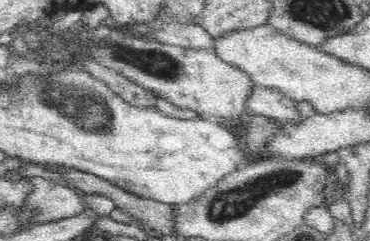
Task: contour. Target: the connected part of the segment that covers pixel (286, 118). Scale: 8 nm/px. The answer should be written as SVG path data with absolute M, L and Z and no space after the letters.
M255 85L251 97L247 99L245 115L264 115L267 118L278 119L284 125L295 125L304 119L295 105L294 100L280 91Z

